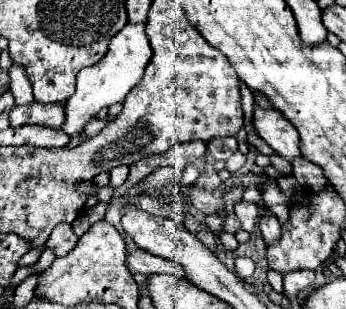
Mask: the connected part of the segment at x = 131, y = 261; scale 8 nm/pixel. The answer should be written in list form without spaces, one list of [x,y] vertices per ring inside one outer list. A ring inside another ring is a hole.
[[[137,249],[137,251],[131,251],[127,255],[127,269],[129,273],[137,275],[137,273],[143,273],[143,275],[151,275],[151,273],[167,273],[167,275],[173,275],[177,279],[185,277],[185,271],[181,265],[177,265],[177,261],[169,261],[165,257],[157,257],[157,255],[151,255],[149,251],[145,249]]]

